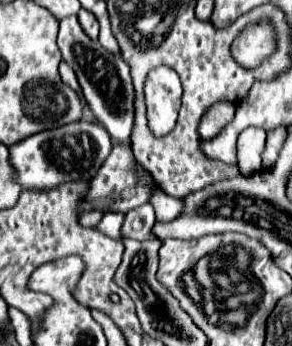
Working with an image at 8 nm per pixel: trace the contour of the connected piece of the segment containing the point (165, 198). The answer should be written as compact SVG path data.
M157 189L153 193L151 199L155 213L157 213L157 221L173 221L175 217L179 217L179 213L183 213L183 201L181 199L173 199L167 193L163 193L161 189Z

